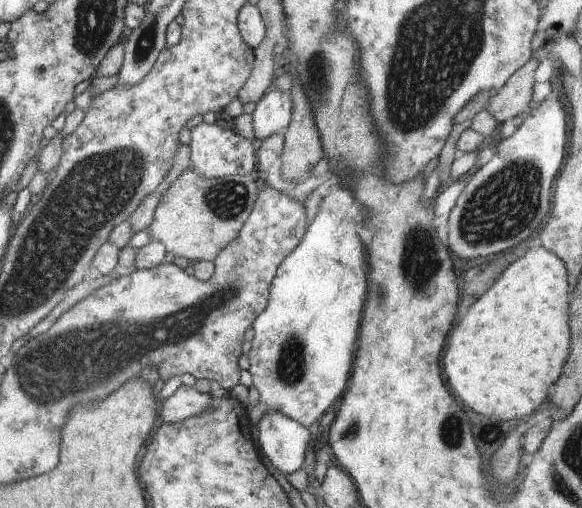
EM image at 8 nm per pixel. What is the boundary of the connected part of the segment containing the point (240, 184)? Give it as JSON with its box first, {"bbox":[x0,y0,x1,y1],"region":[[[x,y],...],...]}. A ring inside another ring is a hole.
{"bbox":[150,169,260,264],"region":[[[194,169],[185,170],[160,195],[150,226],[150,240],[161,242],[166,246],[168,254],[186,258],[190,264],[196,261],[214,262],[220,251],[237,237],[244,226],[258,198],[260,187],[258,176],[250,174],[207,179],[199,177]]]}

